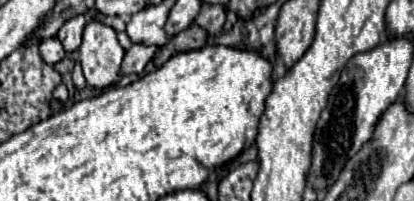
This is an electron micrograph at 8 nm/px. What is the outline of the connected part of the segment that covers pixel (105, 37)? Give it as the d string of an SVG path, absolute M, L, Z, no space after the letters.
M90 21L84 29L78 53L88 87L102 91L122 81L124 75L120 65L124 59L124 49L120 47L112 27Z

